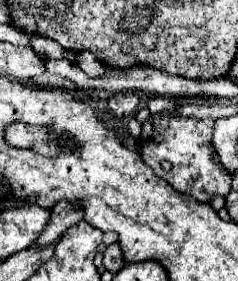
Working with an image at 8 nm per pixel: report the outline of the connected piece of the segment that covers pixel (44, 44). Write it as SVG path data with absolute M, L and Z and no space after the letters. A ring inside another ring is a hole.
M33 35L31 49L35 53L39 53L39 57L43 57L43 59L67 59L67 61L75 59L75 53L63 49L57 41L51 41L51 39L41 37L41 35Z

